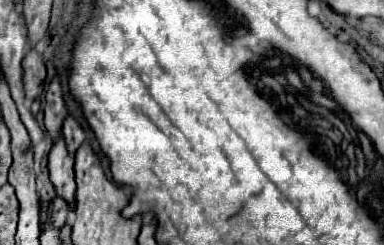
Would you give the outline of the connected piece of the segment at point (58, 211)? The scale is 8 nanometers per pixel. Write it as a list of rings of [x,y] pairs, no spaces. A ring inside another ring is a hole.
[[[59,196],[53,200],[53,226],[55,228],[63,228],[67,222],[67,216],[71,212],[71,204],[67,204],[67,200],[61,200]]]

